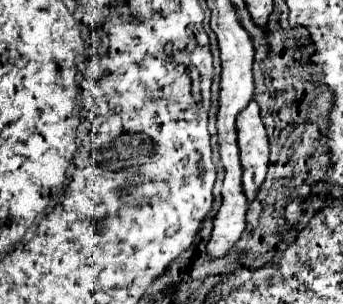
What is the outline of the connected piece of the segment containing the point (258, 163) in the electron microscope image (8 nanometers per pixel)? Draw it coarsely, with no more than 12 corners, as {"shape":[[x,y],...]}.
{"shape":[[256,101],[236,131],[248,201],[268,169],[268,137]]}

